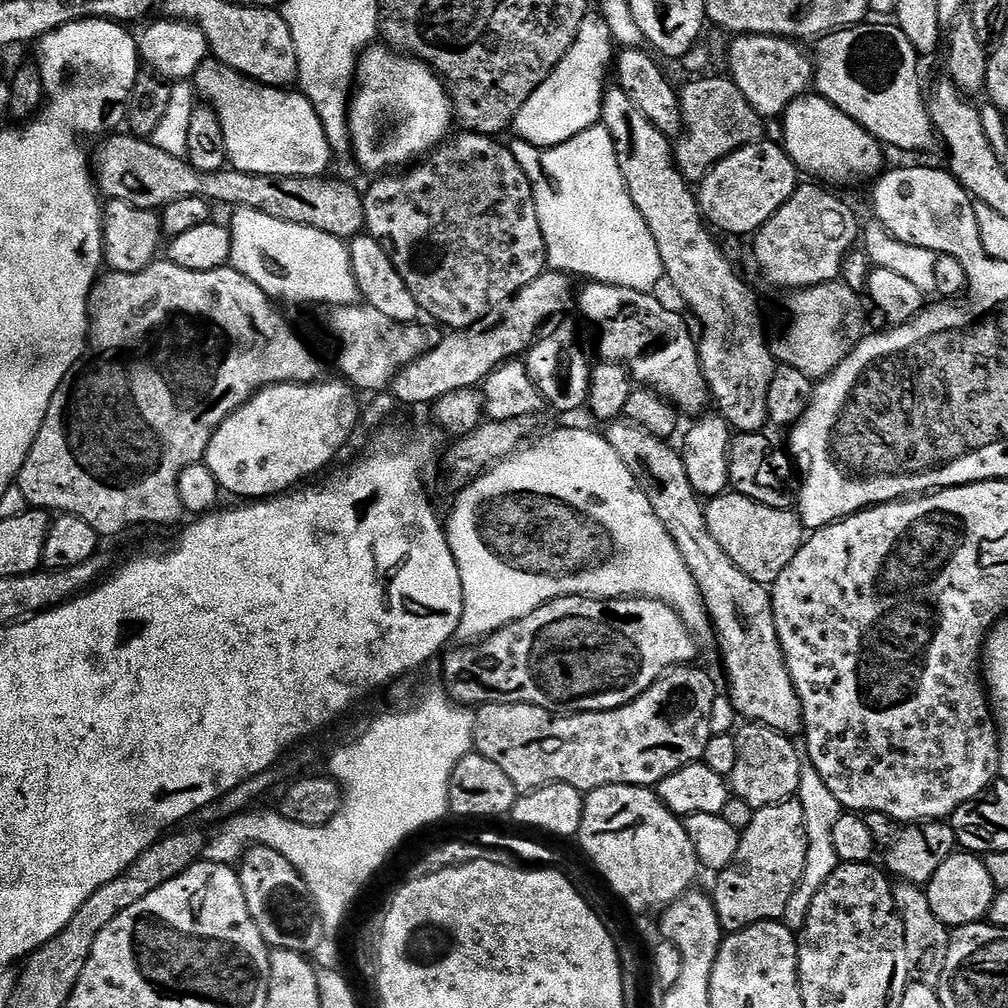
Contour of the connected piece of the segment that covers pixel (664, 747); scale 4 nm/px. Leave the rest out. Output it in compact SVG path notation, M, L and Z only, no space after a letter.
M677 666L645 690L634 702L630 702L621 708L615 708L609 712L580 712L577 716L558 716L554 712L547 712L538 706L529 704L482 704L475 709L472 722L472 742L475 751L481 756L490 758L490 762L496 763L506 773L506 778L514 782L517 790L535 790L545 788L548 784L565 784L574 786L579 792L593 792L595 788L610 786L611 784L633 784L639 788L652 788L658 786L667 776L682 770L687 764L695 764L703 761L706 742L710 742L713 736L710 730L710 710L714 706L714 698L718 695L716 684L697 666Z

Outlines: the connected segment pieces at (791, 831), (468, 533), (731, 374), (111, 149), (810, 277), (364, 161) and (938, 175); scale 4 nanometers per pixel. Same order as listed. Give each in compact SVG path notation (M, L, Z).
M799 799L784 800L781 804L753 811L750 826L740 834L734 862L715 877L716 892L711 893L725 933L741 932L743 928L767 920L783 921L786 906L810 865L808 843L806 817Z
M560 428L550 436L537 439L531 446L525 447L515 456L501 460L499 464L492 465L488 471L483 472L472 483L467 484L460 492L455 493L452 504L452 513L446 516L446 531L448 533L448 545L454 554L454 562L460 571L462 578L462 594L464 595L464 609L460 625L456 631L459 639L464 642L479 642L493 632L500 631L507 624L526 618L534 610L538 610L546 602L557 600L563 596L591 596L593 600L622 600L625 598L647 598L661 600L663 604L675 609L677 615L684 620L689 632L709 631L710 621L708 613L704 610L704 600L700 597L698 586L690 574L690 570L682 562L682 554L674 546L668 531L658 522L658 514L650 506L646 494L638 486L638 482L630 474L630 470L614 454L614 446L603 435L591 432L588 428Z
M612 86L607 89L604 93L604 105L602 106L602 114L600 115L601 121L602 121L602 127L607 130L607 132L610 134L610 138L614 142L614 150L616 151L616 157L618 158L618 170L622 170L622 178L624 179L624 185L626 186L626 190L630 194L630 198L634 202L634 206L638 210L638 214L642 214L642 218L646 222L646 226L650 230L650 234L654 238L654 246L658 246L658 254L662 258L662 266L664 267L664 274L667 280L667 283L672 283L674 287L676 287L676 292L678 295L681 296L682 299L685 300L686 303L689 304L690 307L692 307L692 312L694 315L696 315L696 320L698 323L700 323L700 332L698 328L698 335L696 336L696 353L700 356L700 368L701 370L704 371L704 380L708 384L708 391L710 393L711 399L714 401L716 400L716 404L718 407L718 412L719 415L724 417L724 420L726 423L728 423L729 429L735 430L737 433L742 433L742 432L760 432L763 427L765 427L767 418L768 418L768 407L766 406L766 398L768 397L768 386L770 382L772 381L772 373L774 371L774 361L772 359L772 350L770 347L770 340L769 337L766 335L766 328L764 332L764 324L762 321L760 321L760 304L758 301L756 301L756 296L754 293L752 293L752 288L750 285L747 284L746 281L740 280L740 276L738 273L735 272L734 269L732 269L732 264L730 261L727 260L726 257L724 257L724 252L722 249L719 248L718 245L716 245L716 240L717 237L713 235L713 233L710 231L709 225L706 223L704 219L704 215L701 214L700 212L700 202L697 196L697 193L693 191L693 189L690 187L688 181L684 180L682 178L682 174L678 170L678 166L676 165L676 157L674 155L674 144L669 137L666 137L662 134L662 130L658 130L658 126L654 126L654 122L650 122L650 118L646 118L646 114L642 114L642 110L638 110L638 106L634 106L634 102L630 102L630 98L626 98L626 94L624 91L621 90L619 86Z
M123 135L112 136L105 142L100 152L100 165L94 168L95 187L99 195L108 200L121 200L135 208L160 210L176 200L200 196L213 205L229 204L232 210L261 212L282 222L322 230L345 242L355 240L365 231L361 189L351 188L340 180L318 176L263 176L235 170L199 172L185 157L166 154L151 139Z
M804 183L754 236L756 264L776 288L801 290L839 281L840 267L862 232L850 205L831 196L831 191L819 183Z
M387 46L376 47L369 47L356 65L354 91L348 110L348 134L352 141L351 155L354 160L356 156L357 162L366 171L376 172L372 174L384 174L389 170L415 165L441 147L453 131L454 109L440 77L423 60L413 60Z
M916 166L914 168L896 168L887 172L885 171L873 185L875 188L872 192L872 206L875 219L883 225L891 236L902 243L906 243L906 245L928 249L938 256L953 257L962 266L967 276L964 296L968 298L976 296L976 272L972 268L972 259L976 257L976 240L979 240L984 232L971 196L944 168L938 170Z

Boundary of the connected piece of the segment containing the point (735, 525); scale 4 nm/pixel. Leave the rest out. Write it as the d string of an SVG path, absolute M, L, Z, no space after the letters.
M731 490L723 496L711 497L704 509L704 517L714 542L722 546L730 562L754 578L754 582L765 586L776 583L778 574L782 574L782 570L794 562L794 554L798 554L806 539L804 523L795 511L762 506L762 502L754 502Z

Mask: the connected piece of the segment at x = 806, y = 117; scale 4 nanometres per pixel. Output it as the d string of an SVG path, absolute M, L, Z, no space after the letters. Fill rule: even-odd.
M805 94L795 100L784 111L782 123L782 147L795 162L797 169L803 175L804 172L808 175L805 177L815 178L828 186L848 184L851 180L872 182L881 175L885 167L885 149L880 141L874 139L861 124L854 122L854 118L842 114L838 106L834 106L819 94Z

